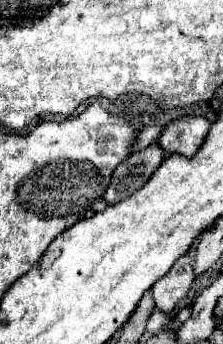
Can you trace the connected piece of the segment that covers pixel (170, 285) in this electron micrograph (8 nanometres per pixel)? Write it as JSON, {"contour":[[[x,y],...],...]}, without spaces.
{"contour":[[[194,247],[184,253],[174,265],[172,269],[154,283],[152,293],[154,293],[154,301],[156,307],[162,311],[172,311],[176,307],[176,303],[180,299],[186,297],[192,281],[194,281]]]}

